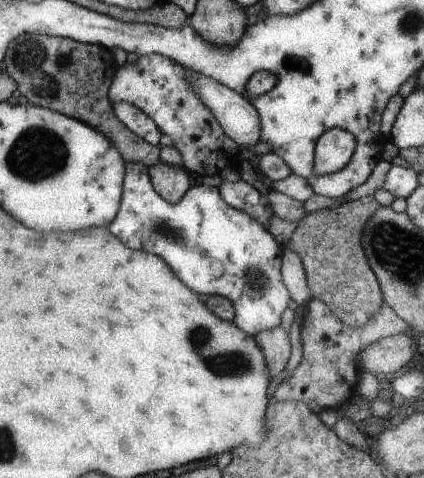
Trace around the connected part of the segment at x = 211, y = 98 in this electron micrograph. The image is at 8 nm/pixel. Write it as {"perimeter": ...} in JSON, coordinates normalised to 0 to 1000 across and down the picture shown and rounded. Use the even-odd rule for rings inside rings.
{"perimeter":[[[429,140],[432,153],[436,153],[436,165],[441,165],[441,174],[446,174],[446,182],[465,195],[465,203],[479,211],[479,220],[493,228],[493,236],[507,245],[507,253],[521,262],[528,278],[559,299],[559,305],[573,308],[597,308],[597,303],[606,303],[613,299],[611,295],[611,274],[616,272],[616,257],[611,236],[601,230],[601,224],[578,207],[578,203],[568,203],[564,195],[554,195],[526,178],[526,174],[517,174],[502,165],[502,161],[488,161],[488,157],[479,157],[479,153],[469,153],[469,149],[450,149],[450,144],[441,144],[441,140]]]}

